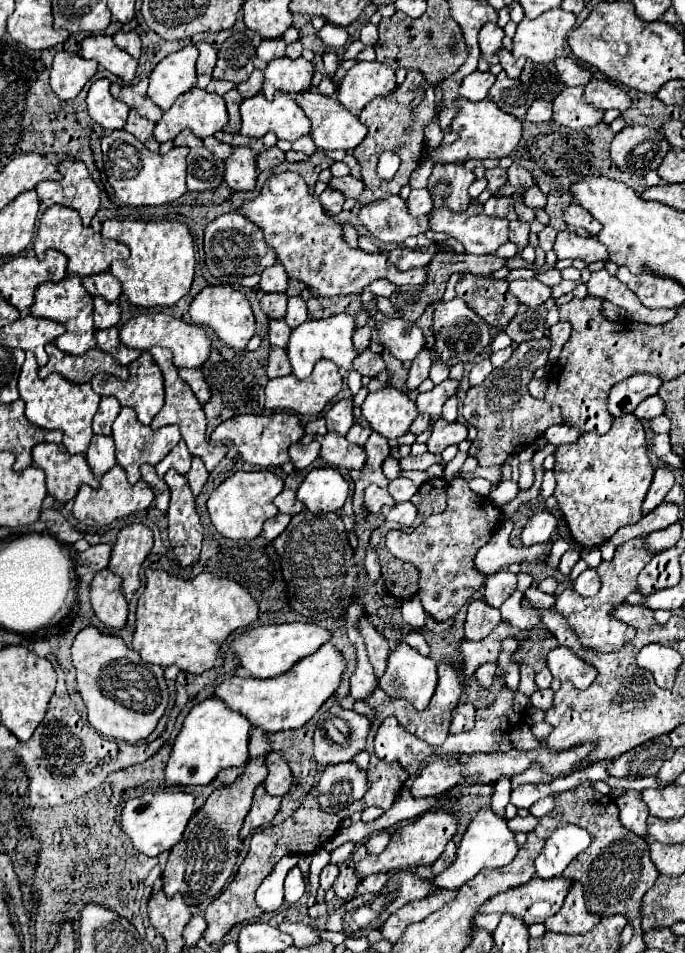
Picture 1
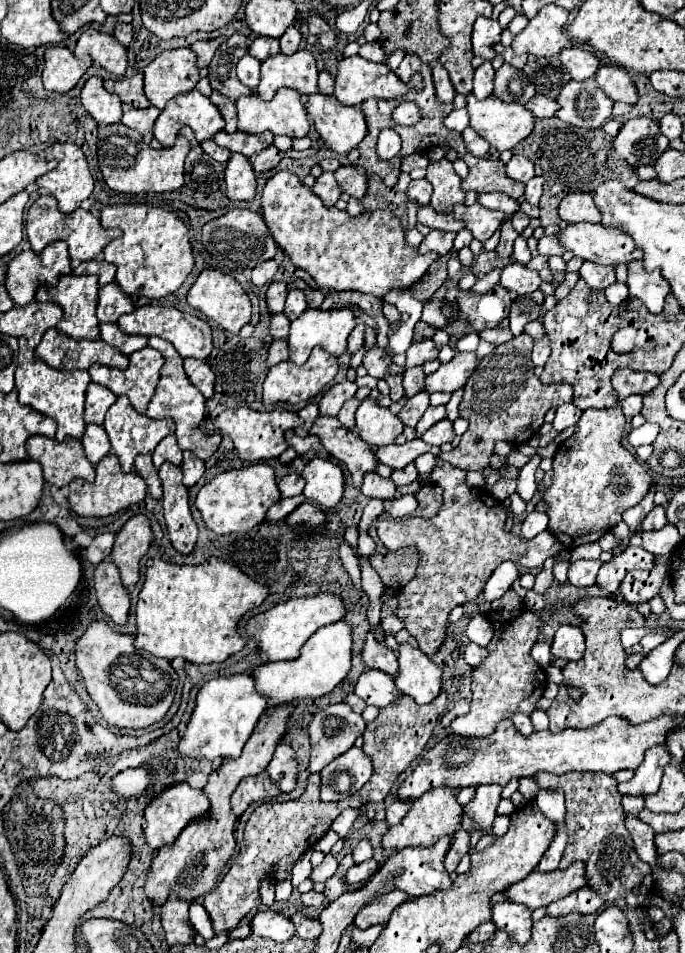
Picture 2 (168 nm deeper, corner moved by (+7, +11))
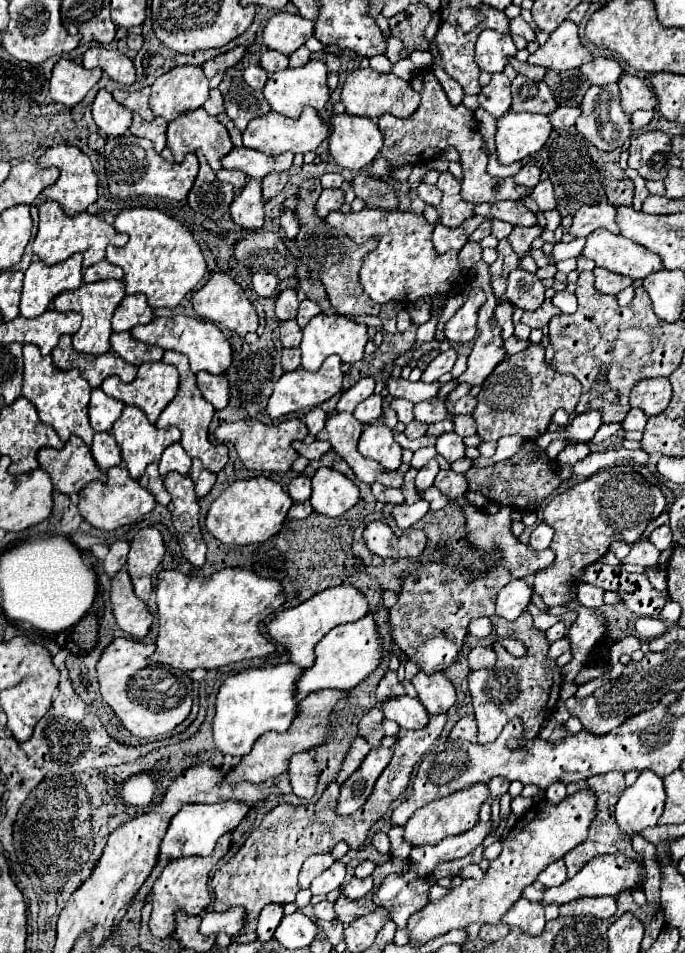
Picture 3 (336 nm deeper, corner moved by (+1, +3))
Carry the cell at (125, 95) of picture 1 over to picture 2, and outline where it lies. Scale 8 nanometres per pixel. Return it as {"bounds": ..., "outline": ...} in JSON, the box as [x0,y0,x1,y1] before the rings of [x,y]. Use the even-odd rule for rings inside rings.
{"bounds":[113,74,149,108],"outline":[[[135,74],[133,78],[119,78],[113,82],[113,92],[135,108],[147,108],[149,100],[143,94],[143,74]]]}

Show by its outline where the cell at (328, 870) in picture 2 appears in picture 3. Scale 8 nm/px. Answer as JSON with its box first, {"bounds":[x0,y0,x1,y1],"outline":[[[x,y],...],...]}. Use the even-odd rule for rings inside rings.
{"bounds":[311,862,345,894],"outline":[[[335,862],[331,868],[327,868],[321,876],[317,876],[311,882],[311,892],[313,894],[329,894],[337,888],[341,888],[345,880],[345,866],[341,862]]]}

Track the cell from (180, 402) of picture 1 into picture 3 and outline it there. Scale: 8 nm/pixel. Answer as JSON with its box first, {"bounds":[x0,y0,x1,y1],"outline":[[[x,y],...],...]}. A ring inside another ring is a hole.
{"bounds":[155,352,229,472],"outline":[[[165,352],[163,354],[163,362],[167,364],[173,364],[177,370],[179,370],[179,390],[177,390],[177,396],[165,406],[165,410],[161,412],[161,416],[157,418],[155,426],[159,428],[167,428],[167,426],[177,426],[181,430],[181,446],[185,448],[185,452],[191,456],[191,458],[199,458],[203,462],[203,466],[211,472],[219,472],[227,460],[229,460],[229,448],[227,446],[215,446],[209,442],[207,438],[207,430],[209,430],[209,422],[215,414],[215,408],[201,396],[201,392],[197,390],[197,384],[195,384],[195,374],[191,372],[189,368],[189,362],[187,358],[183,358],[183,354],[179,352]]]}

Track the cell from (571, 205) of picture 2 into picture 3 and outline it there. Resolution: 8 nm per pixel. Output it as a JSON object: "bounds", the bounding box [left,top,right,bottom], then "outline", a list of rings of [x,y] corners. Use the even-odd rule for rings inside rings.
{"bounds":[571,204,619,236],"outline":[[[593,204],[581,206],[573,216],[571,234],[573,236],[587,236],[597,228],[607,228],[609,232],[619,232],[615,224],[615,208],[611,204]]]}

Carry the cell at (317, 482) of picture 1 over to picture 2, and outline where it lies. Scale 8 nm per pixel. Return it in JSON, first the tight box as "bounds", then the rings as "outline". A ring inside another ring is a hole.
{"bounds":[303,458,345,508],"outline":[[[313,458],[307,462],[303,468],[303,478],[305,478],[305,498],[317,506],[333,508],[339,504],[343,490],[345,490],[345,480],[341,468],[325,458]]]}

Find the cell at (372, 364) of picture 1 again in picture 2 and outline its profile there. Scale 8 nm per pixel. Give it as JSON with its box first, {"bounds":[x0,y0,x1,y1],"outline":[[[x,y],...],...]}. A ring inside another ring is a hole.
{"bounds":[363,348,405,380],"outline":[[[371,348],[367,350],[365,358],[363,358],[363,366],[367,368],[367,374],[381,380],[381,378],[387,378],[387,376],[403,376],[405,368],[397,366],[391,356],[385,352],[385,348]]]}

